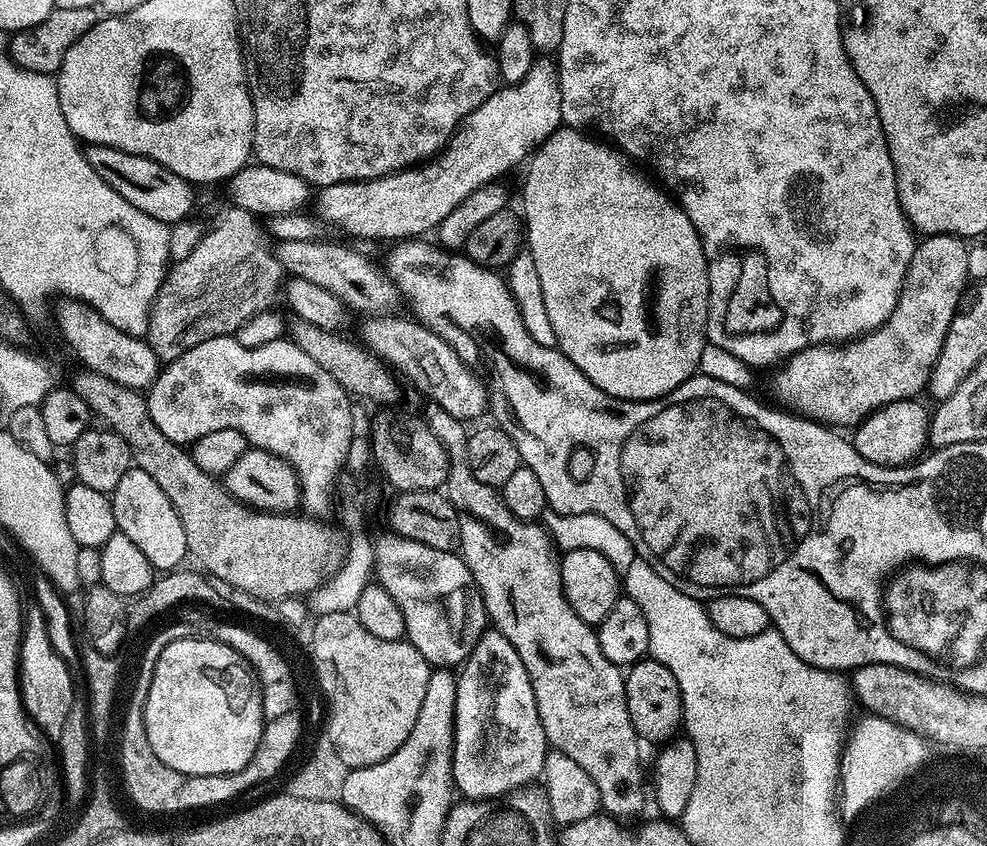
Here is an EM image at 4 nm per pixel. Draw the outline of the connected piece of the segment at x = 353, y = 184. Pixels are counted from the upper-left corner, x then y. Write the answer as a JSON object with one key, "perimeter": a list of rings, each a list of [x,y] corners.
{"perimeter":[[[536,58],[533,65],[530,66],[529,73],[526,74],[521,81],[516,84],[509,84],[507,86],[497,87],[496,91],[492,93],[490,98],[486,98],[486,102],[482,102],[482,106],[478,106],[478,110],[474,110],[470,115],[465,118],[460,127],[456,129],[452,139],[449,140],[445,146],[444,151],[439,153],[435,158],[421,163],[419,166],[406,168],[402,172],[392,172],[388,176],[379,176],[373,180],[347,180],[341,184],[334,186],[326,186],[319,189],[314,196],[314,204],[316,200],[315,215],[321,221],[325,220],[328,224],[333,224],[340,232],[345,232],[348,236],[357,236],[360,240],[388,240],[387,242],[399,242],[401,240],[410,240],[413,238],[423,237],[425,234],[431,233],[442,222],[442,218],[446,218],[446,214],[450,214],[450,210],[454,210],[454,206],[458,206],[458,202],[462,202],[462,198],[466,198],[466,194],[474,194],[474,190],[478,190],[478,186],[483,184],[491,184],[504,178],[511,168],[516,168],[525,163],[531,157],[532,153],[540,147],[540,143],[547,138],[550,134],[554,134],[556,129],[561,127],[562,124],[562,106],[560,105],[560,81],[558,79],[558,64],[552,60],[542,60]]]}

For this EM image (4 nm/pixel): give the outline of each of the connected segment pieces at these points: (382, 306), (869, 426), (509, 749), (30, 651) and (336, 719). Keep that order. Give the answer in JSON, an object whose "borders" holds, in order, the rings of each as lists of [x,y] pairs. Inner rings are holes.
{"borders":[[[[317,238],[306,242],[281,240],[274,251],[278,262],[284,267],[289,277],[306,278],[309,282],[328,290],[338,298],[345,309],[353,308],[360,314],[384,314],[395,300],[398,293],[395,285],[383,271],[380,272],[360,252],[347,248],[344,244],[331,244],[328,240]]],[[[916,398],[890,402],[855,425],[850,442],[856,447],[858,454],[862,454],[866,462],[874,462],[883,468],[903,468],[911,465],[929,443],[930,412],[928,408],[924,409],[920,402]],[[920,451],[922,452],[919,454]]],[[[486,630],[480,635],[479,642],[474,646],[467,660],[464,661],[456,677],[456,729],[452,735],[452,783],[458,789],[461,797],[469,800],[499,798],[515,788],[523,788],[541,779],[544,770],[544,760],[550,751],[546,734],[542,730],[542,718],[538,718],[538,706],[534,698],[534,690],[530,678],[526,674],[526,666],[522,666],[522,658],[518,658],[518,650],[510,646],[510,642],[498,631]]],[[[35,602],[29,604],[20,638],[20,653],[24,655],[24,692],[28,692],[28,708],[32,708],[32,712],[36,712],[36,720],[40,720],[40,731],[49,741],[56,742],[62,726],[70,719],[68,700],[72,700],[72,692],[68,692],[68,676],[64,676],[64,664],[56,660],[56,651],[50,644],[42,608]]],[[[352,612],[318,616],[314,623],[310,634],[316,639],[320,678],[333,696],[333,705],[326,711],[326,734],[348,770],[374,766],[410,738],[433,669],[407,639],[374,638]]]]}

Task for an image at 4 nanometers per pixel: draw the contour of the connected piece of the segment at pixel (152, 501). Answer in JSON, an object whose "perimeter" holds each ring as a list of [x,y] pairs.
{"perimeter":[[[131,467],[122,474],[118,486],[110,494],[116,527],[146,558],[156,570],[176,570],[181,567],[180,564],[188,556],[188,547],[186,546],[186,530],[182,530],[182,518],[170,506],[170,498],[162,494],[162,486],[146,474],[146,470],[138,467]]]}

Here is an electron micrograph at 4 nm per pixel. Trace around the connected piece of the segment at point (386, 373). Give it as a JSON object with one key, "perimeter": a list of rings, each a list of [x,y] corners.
{"perimeter":[[[293,317],[291,321],[286,326],[286,334],[290,341],[314,359],[314,362],[321,366],[322,370],[326,370],[339,385],[342,385],[345,392],[353,397],[358,396],[380,404],[376,406],[382,408],[396,406],[395,403],[402,394],[397,375],[363,343],[355,339],[352,341],[338,334],[340,332],[335,329],[320,328],[304,319]]]}

